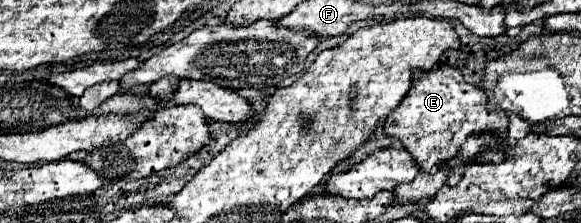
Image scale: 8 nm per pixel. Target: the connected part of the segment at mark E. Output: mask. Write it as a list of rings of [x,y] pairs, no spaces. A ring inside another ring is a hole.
[[[437,66],[431,72],[415,72],[413,84],[401,104],[385,118],[385,132],[401,140],[403,148],[413,154],[417,166],[425,172],[445,168],[461,150],[461,144],[473,134],[497,134],[505,138],[507,114],[487,110],[487,94],[467,82],[461,82],[461,70]]]

